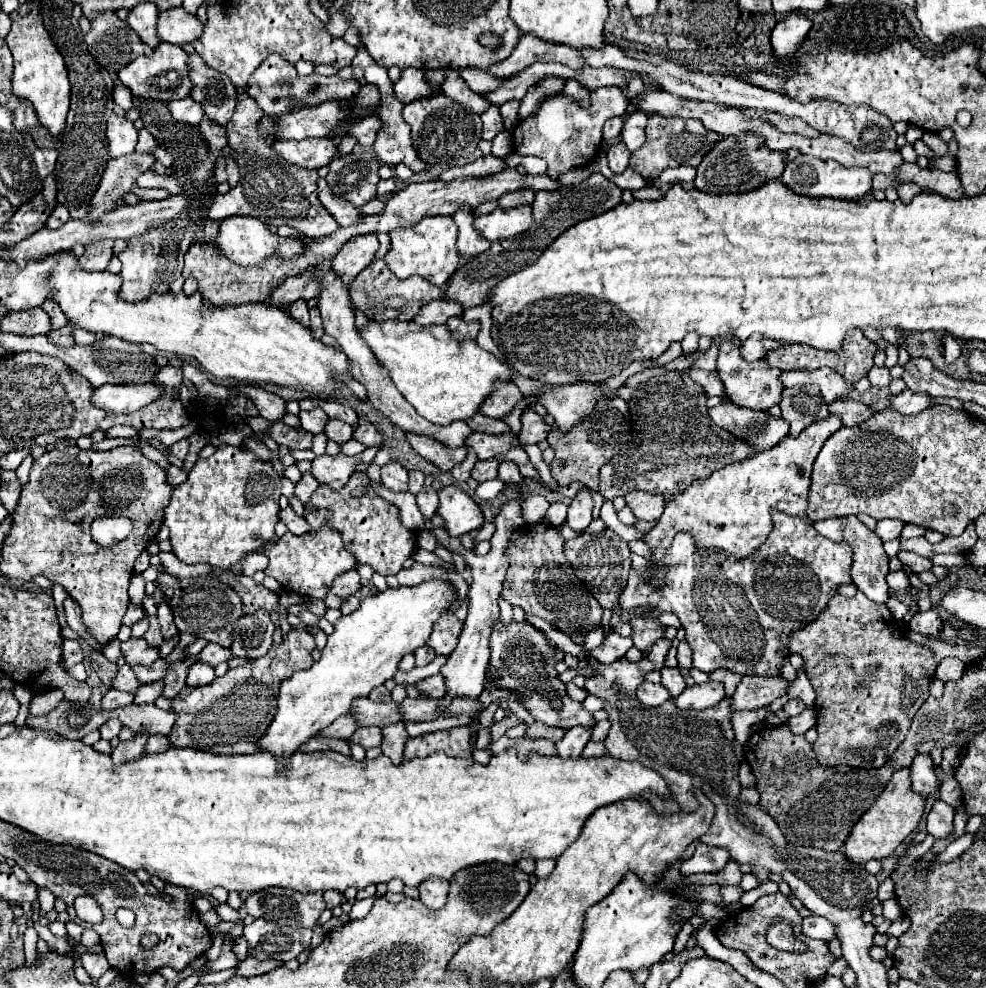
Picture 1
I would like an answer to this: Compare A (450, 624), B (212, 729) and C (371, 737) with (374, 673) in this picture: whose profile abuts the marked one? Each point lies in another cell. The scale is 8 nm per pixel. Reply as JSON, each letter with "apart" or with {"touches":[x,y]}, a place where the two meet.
{"A":{"touches":[435,623]},"B":{"touches":[276,708]},"C":"apart"}

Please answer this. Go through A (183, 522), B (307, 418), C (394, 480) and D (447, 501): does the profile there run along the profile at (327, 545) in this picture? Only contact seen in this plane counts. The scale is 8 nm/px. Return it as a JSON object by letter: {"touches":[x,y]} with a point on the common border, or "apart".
{"A":{"touches":[268,543]},"B":"apart","C":"apart","D":"apart"}

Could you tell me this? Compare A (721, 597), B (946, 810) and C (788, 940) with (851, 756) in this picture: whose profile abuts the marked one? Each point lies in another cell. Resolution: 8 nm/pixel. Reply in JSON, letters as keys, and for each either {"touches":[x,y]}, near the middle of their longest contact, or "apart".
{"A":{"touches":[808,623]},"B":"apart","C":"apart"}

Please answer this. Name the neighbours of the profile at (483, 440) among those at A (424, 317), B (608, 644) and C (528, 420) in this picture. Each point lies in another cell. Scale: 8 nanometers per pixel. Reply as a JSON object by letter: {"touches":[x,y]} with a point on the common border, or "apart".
{"A":"apart","B":"apart","C":{"touches":[518,440]}}

